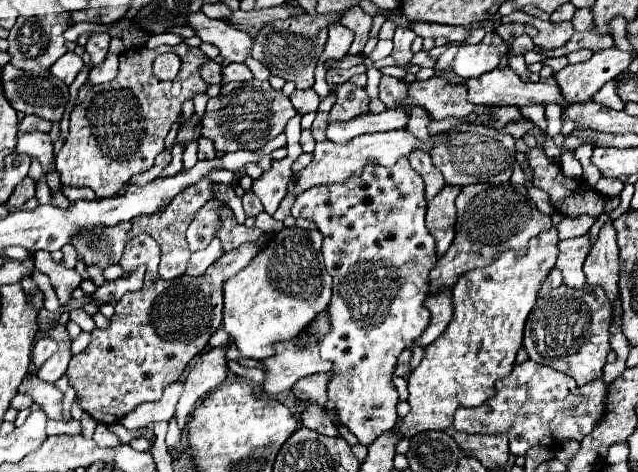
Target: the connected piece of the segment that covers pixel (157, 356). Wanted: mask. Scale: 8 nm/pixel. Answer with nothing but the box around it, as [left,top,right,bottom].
[67,235,259,423]

